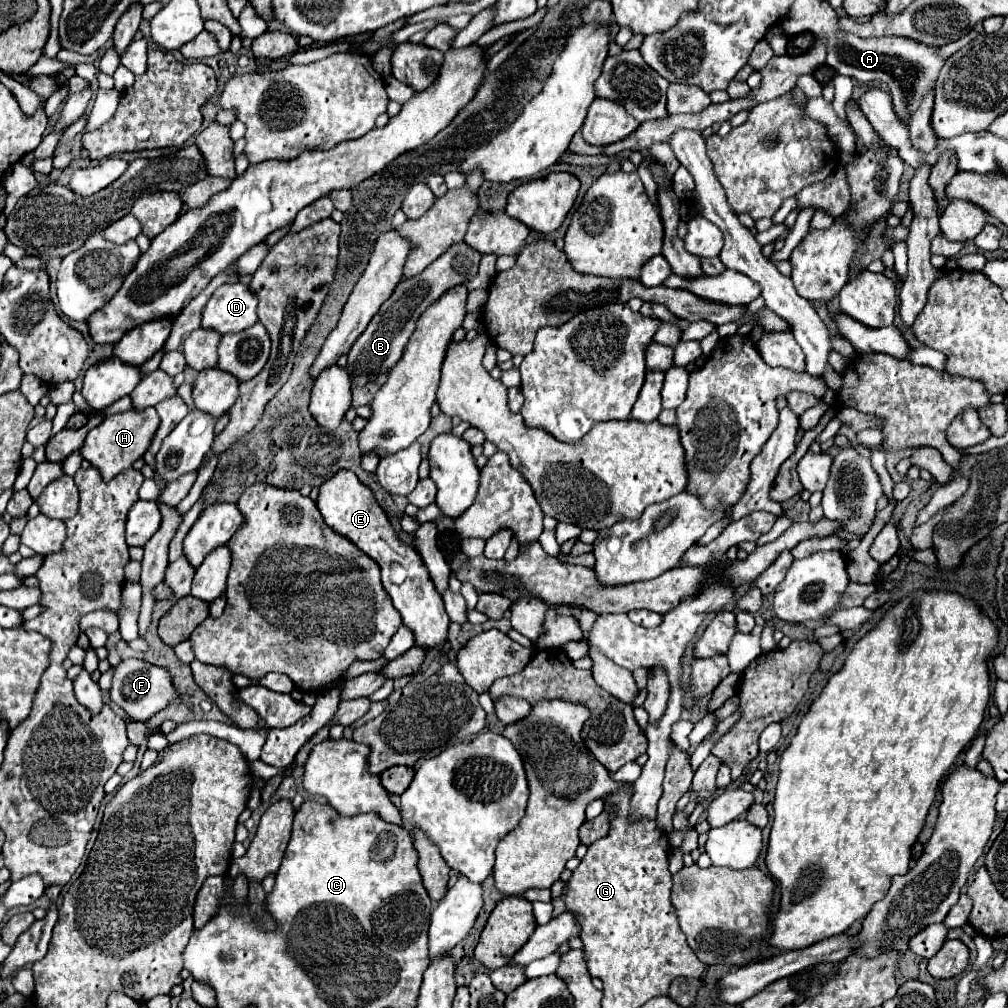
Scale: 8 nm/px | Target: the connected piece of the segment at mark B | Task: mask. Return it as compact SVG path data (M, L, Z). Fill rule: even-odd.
M459 242L459 244L453 244L435 262L431 262L421 274L401 280L397 288L393 290L393 294L389 296L389 300L383 302L377 316L371 320L367 330L359 336L359 340L353 344L351 352L347 354L349 362L345 370L349 372L351 380L355 384L367 384L369 380L375 380L387 374L393 368L393 364L401 358L407 346L409 334L413 334L415 322L421 316L421 312L425 312L435 300L439 300L439 296L443 296L453 286L465 284L467 280L471 280L477 274L479 260L481 260L481 254L477 250L473 250L465 242ZM457 264L459 264L459 270L457 270Z

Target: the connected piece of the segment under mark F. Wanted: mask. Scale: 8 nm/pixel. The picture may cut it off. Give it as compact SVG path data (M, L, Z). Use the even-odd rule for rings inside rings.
M123 660L115 668L113 686L109 690L109 696L115 704L119 704L125 714L135 722L147 722L151 716L155 716L159 710L163 710L171 702L179 702L179 696L175 694L175 688L171 684L169 672L165 668L153 666L145 660Z

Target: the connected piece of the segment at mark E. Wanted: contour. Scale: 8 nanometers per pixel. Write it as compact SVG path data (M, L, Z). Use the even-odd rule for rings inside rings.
M341 470L337 472L337 476L327 480L319 488L317 508L325 524L331 526L331 530L351 540L361 552L365 552L369 558L373 558L379 564L383 588L391 596L393 606L399 610L403 624L407 624L413 630L415 644L429 650L437 644L447 642L449 616L443 608L441 594L435 590L435 584L419 552L411 544L399 540L393 524L389 522L383 508L377 504L373 492L365 484L361 484L353 472Z

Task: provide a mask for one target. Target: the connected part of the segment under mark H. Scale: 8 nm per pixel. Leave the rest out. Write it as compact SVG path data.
M145 408L145 412L127 410L123 414L107 416L107 418L103 418L103 422L99 426L89 430L89 434L81 446L81 458L89 460L91 466L95 466L101 472L103 480L109 482L119 472L131 468L133 462L145 454L157 428L159 428L159 416L157 416L155 408Z

